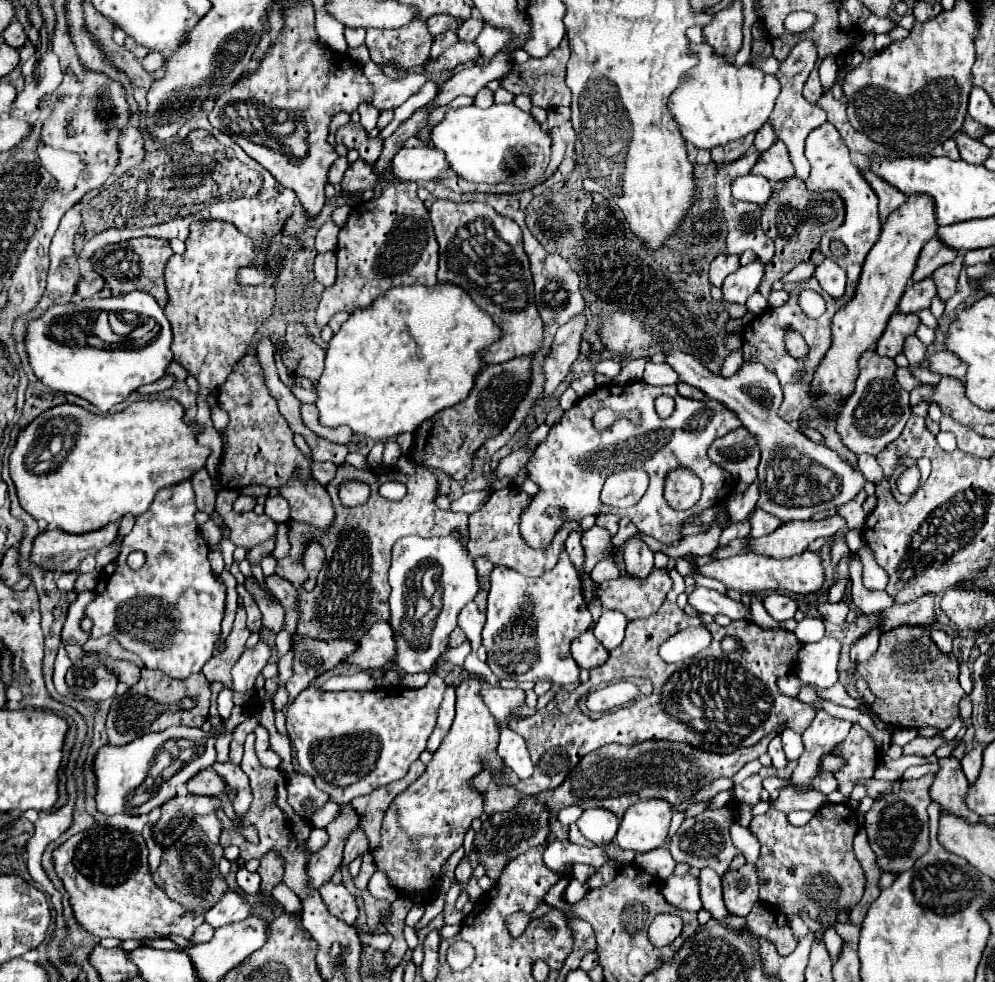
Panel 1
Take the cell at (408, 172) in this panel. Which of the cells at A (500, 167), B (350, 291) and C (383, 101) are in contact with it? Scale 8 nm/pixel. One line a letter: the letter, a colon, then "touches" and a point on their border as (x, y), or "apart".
A: touches (445, 156)
B: touches (401, 179)
C: apart

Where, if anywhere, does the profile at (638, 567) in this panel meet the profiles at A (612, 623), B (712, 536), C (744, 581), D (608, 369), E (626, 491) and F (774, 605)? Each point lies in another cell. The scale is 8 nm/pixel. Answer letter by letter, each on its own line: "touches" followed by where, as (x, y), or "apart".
A: apart
B: touches (646, 544)
C: apart
D: apart
E: apart
F: apart

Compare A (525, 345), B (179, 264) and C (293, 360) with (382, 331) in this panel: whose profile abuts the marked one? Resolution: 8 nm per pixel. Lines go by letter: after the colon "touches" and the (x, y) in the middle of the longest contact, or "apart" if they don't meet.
A: touches (483, 310)
B: apart
C: touches (323, 367)

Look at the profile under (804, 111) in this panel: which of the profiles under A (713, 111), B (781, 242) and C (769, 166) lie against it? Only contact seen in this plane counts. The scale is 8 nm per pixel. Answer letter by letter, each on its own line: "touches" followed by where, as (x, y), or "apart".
A: touches (777, 95)
B: touches (799, 178)
C: touches (788, 155)

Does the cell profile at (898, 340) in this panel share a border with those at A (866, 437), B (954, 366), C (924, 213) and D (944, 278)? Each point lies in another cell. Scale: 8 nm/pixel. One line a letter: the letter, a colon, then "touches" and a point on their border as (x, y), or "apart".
A: touches (882, 355)
B: apart
C: touches (883, 329)
D: apart

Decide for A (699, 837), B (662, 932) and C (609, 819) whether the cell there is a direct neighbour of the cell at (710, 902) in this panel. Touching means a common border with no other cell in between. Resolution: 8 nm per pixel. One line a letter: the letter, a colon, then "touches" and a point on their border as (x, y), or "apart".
A: touches (713, 870)
B: apart
C: apart

